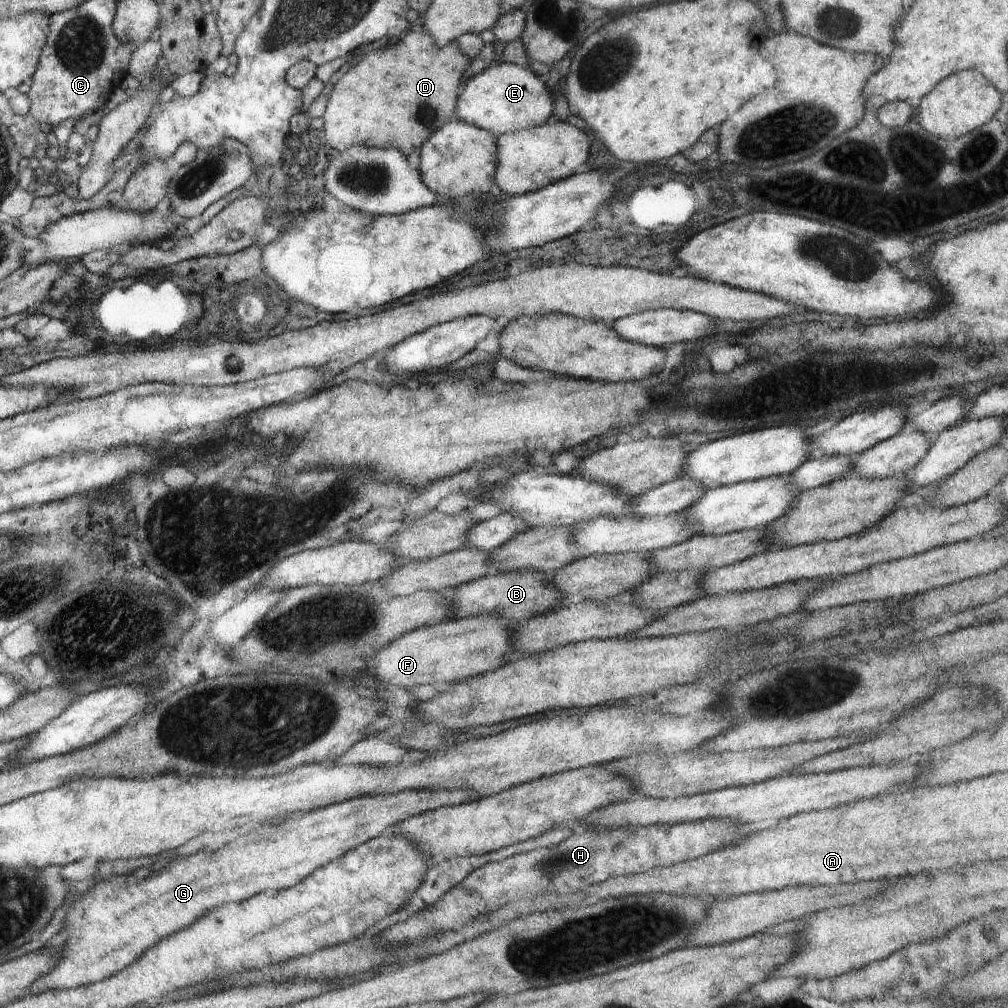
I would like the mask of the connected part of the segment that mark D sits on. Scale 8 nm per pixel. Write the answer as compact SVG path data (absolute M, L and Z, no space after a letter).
M407 30L407 32L400 38L397 45L392 45L388 43L385 48L379 48L372 50L364 56L364 59L360 64L356 64L353 68L350 68L340 80L337 81L337 84L334 86L329 86L327 89L328 102L326 110L322 117L324 117L324 134L325 141L330 144L332 148L336 148L340 152L345 151L351 146L367 146L370 148L377 149L396 149L400 151L403 155L410 156L410 154L420 154L421 146L423 142L432 134L432 132L440 130L446 123L448 123L450 118L454 116L454 113L457 112L457 100L464 86L463 72L466 70L466 67L469 65L469 60L463 52L460 52L457 42L451 42L449 45L439 47L434 40L434 37L428 31L422 32L413 32Z

